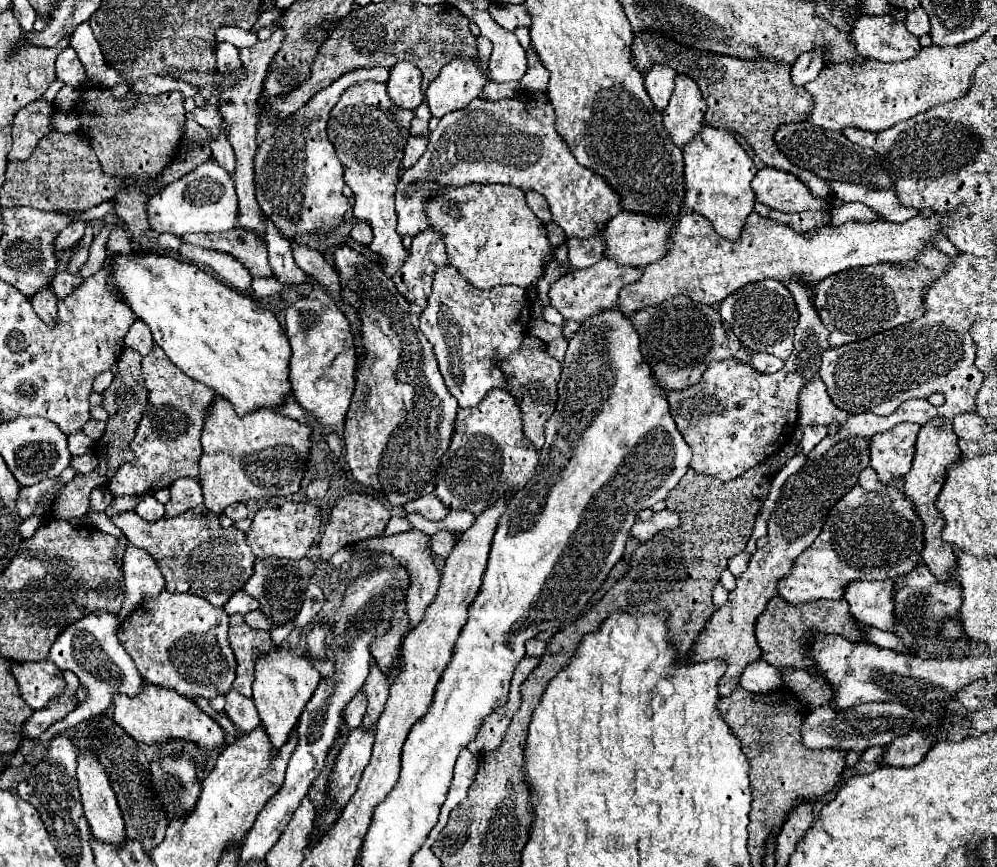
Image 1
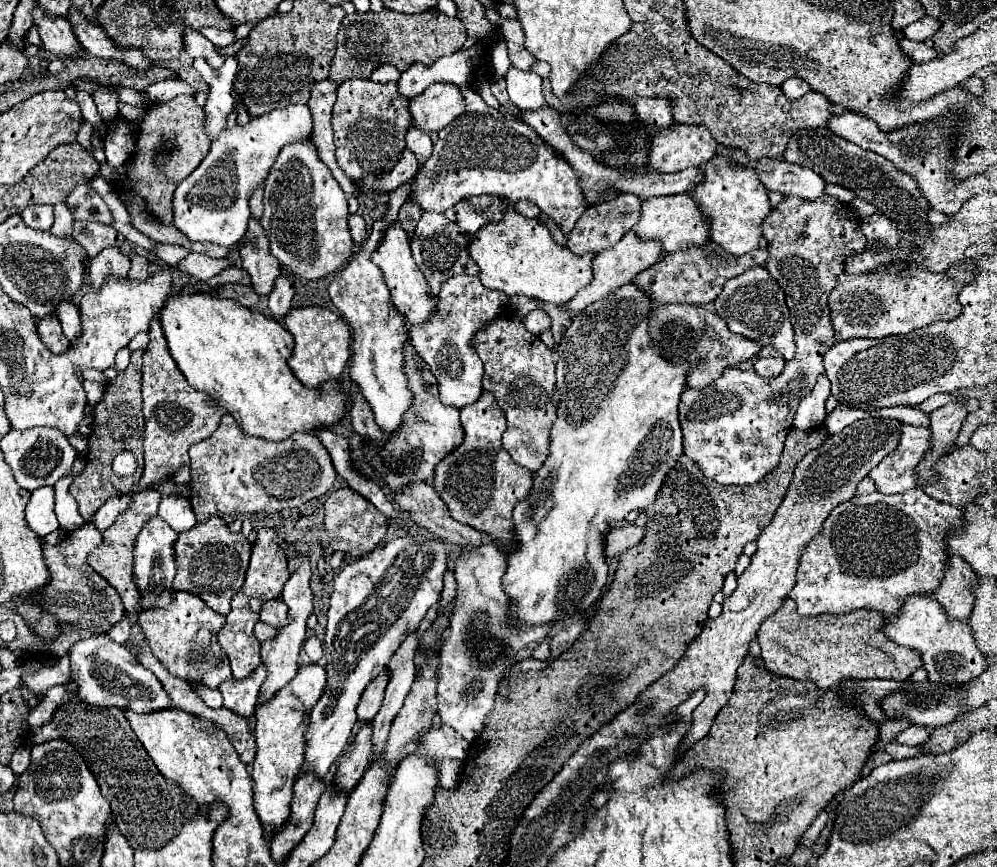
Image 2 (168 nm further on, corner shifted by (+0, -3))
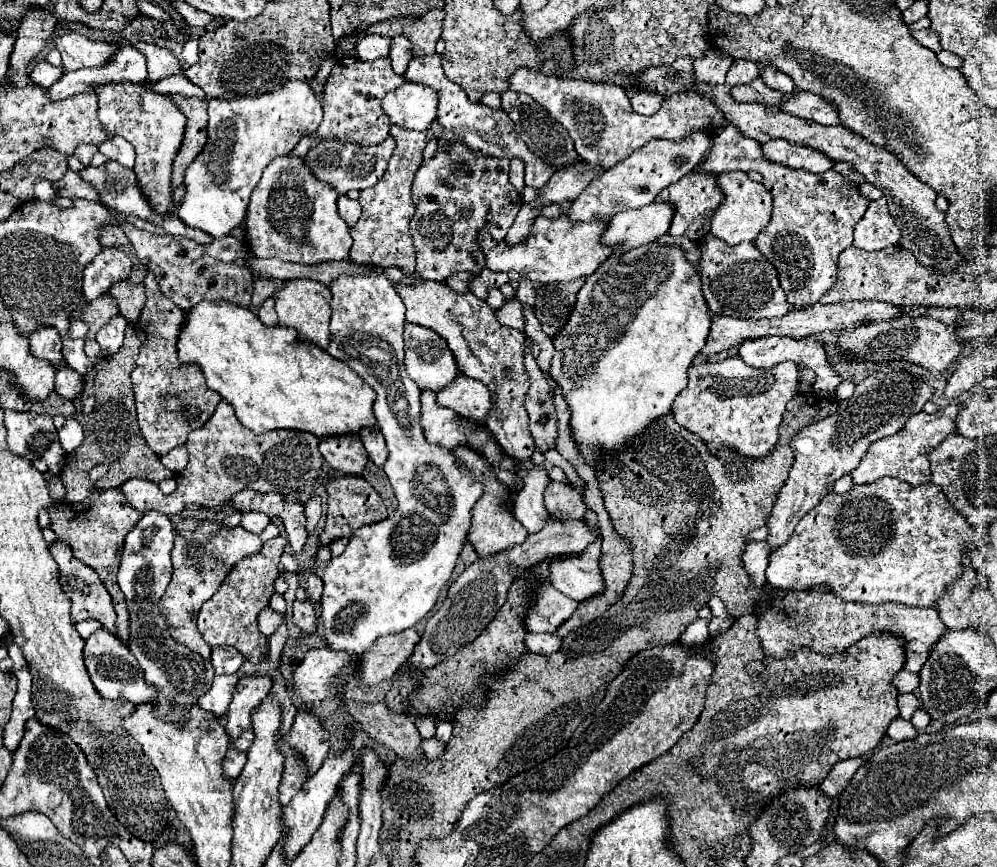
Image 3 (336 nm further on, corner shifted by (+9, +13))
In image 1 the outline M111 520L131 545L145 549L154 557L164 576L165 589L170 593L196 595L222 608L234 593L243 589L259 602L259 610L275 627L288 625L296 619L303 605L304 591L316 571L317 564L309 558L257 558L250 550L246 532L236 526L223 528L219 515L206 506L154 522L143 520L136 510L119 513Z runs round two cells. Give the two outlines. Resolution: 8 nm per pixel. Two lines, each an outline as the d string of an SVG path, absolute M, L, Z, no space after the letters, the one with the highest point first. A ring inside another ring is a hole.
M206 506L154 522L143 520L136 510L119 513L112 516L111 520L124 532L131 545L145 549L149 556L154 557L164 576L165 589L170 593L196 595L222 608L252 576L257 557L250 550L246 532L236 526L223 528L219 515L210 512Z
M278 557L256 558L252 576L243 585L243 590L259 602L259 610L272 621L273 626L288 625L296 619L303 605L304 591L311 583L311 577L316 571L317 564L314 562L309 558L299 560L279 559Z

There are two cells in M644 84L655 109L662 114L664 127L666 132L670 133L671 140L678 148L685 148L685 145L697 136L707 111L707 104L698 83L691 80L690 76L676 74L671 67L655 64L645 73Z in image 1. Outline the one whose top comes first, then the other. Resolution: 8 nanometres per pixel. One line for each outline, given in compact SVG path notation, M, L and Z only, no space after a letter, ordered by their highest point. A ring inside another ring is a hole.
M661 64L653 65L653 68L649 68L645 73L646 91L659 112L668 106L675 87L675 77L674 69Z
M676 74L668 106L661 114L666 132L678 148L685 148L704 124L707 104L696 80Z

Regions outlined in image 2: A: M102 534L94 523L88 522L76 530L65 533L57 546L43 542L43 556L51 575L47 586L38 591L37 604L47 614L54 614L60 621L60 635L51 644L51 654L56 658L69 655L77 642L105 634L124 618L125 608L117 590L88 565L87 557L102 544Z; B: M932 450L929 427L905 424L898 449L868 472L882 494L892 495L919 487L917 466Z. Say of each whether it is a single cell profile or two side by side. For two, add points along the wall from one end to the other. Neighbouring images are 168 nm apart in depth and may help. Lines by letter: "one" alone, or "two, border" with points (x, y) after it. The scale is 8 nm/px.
A: one
B: one

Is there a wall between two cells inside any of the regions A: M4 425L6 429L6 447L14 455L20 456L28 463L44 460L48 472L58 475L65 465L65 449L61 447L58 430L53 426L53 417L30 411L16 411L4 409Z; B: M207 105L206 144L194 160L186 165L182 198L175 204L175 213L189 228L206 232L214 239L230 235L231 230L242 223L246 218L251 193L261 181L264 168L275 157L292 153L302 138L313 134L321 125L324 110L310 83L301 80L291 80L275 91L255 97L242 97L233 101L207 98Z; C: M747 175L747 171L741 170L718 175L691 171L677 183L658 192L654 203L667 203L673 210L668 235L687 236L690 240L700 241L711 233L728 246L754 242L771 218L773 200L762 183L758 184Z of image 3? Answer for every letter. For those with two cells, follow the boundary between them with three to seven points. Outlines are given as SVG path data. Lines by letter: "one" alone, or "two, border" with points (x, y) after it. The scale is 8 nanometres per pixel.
A: one
B: one
C: two, border (716, 175), (715, 182), (722, 193), (722, 197), (710, 217), (710, 232)

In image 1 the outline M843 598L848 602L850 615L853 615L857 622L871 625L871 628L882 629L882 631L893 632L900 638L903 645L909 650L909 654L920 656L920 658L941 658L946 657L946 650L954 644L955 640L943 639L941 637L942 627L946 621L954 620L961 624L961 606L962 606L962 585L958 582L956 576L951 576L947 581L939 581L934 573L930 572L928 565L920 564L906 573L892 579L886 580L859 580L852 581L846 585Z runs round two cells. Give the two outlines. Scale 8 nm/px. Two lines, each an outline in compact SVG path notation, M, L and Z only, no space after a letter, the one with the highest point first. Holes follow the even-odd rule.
M920 564L906 573L895 578L893 586L895 602L894 635L900 638L909 654L920 658L946 657L946 650L954 644L955 640L941 637L942 627L946 621L954 620L961 624L962 585L956 576L951 576L947 581L939 581L934 573L930 572L928 565Z
M859 580L846 585L843 598L848 602L850 615L857 622L871 625L871 628L893 632L894 617L894 580Z

